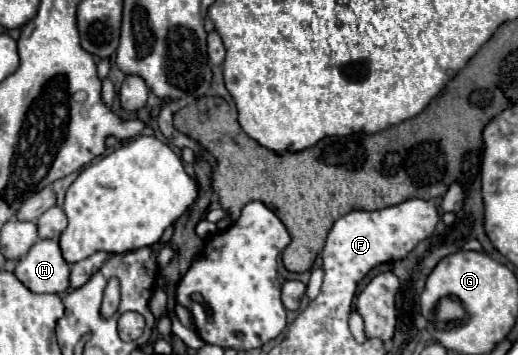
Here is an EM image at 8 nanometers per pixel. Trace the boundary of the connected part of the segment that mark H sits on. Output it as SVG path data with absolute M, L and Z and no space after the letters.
M38 240L30 252L18 260L16 278L32 292L64 292L70 282L70 264L64 260L58 240Z

